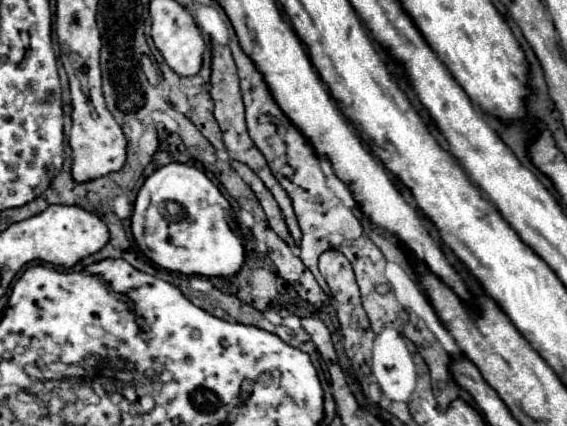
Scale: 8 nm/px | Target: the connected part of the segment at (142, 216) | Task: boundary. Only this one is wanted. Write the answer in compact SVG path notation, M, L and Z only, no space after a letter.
M171 162L145 178L133 204L131 232L139 250L171 272L229 278L243 266L245 252L231 204L201 170L187 164Z

